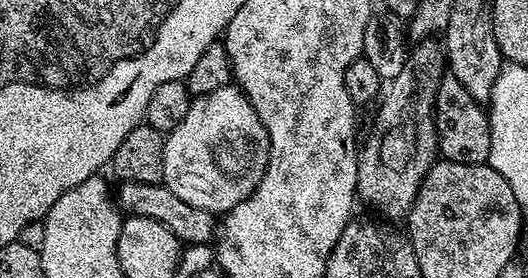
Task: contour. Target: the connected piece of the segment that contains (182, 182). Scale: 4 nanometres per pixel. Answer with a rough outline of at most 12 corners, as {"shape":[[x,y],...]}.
{"shape":[[234,83],[165,134],[162,181],[225,215],[256,191],[268,131]]}

